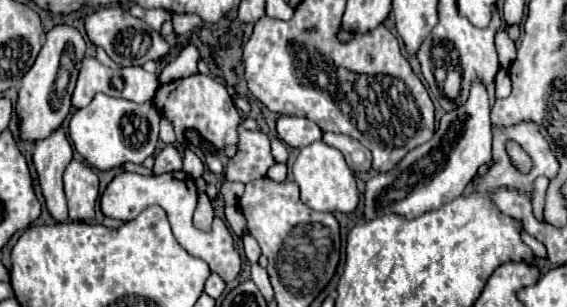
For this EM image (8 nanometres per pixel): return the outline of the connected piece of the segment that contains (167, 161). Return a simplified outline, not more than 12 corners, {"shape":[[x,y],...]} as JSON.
{"shape":[[173,145],[155,157],[153,173],[179,171],[181,153]]}

